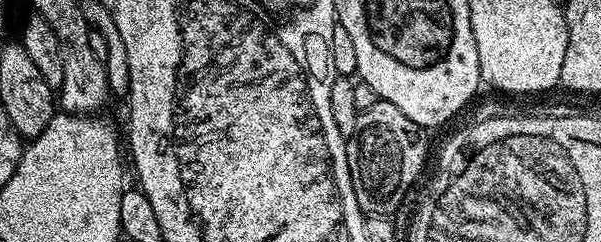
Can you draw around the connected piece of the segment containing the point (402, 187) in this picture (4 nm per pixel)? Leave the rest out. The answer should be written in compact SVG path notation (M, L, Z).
M378 101L371 105L371 109L360 112L355 121L355 133L348 136L345 152L349 158L349 172L355 189L355 197L359 201L359 209L366 216L388 215L401 207L405 194L413 187L413 182L421 175L425 167L425 154L429 151L429 143L425 140L426 132L407 113L399 113L395 105L384 101Z

